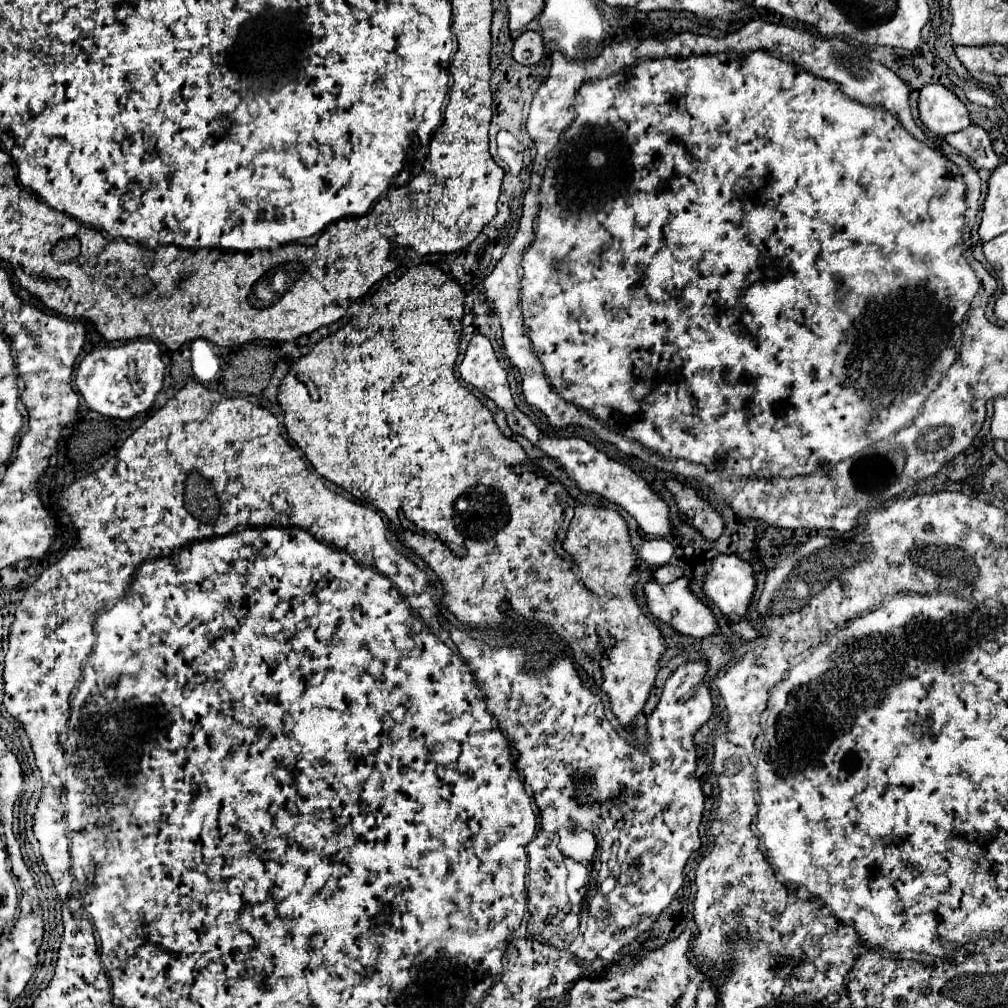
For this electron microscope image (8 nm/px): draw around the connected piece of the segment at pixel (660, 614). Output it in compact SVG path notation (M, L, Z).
M686 577L676 579L670 585L660 585L654 579L646 583L644 587L646 593L646 601L650 611L660 619L670 623L676 631L680 631L682 635L692 635L692 637L708 637L708 635L716 635L720 633L720 625L718 619L714 617L714 613L710 611L710 607L706 603L702 603L696 593L692 593L690 589L690 581Z

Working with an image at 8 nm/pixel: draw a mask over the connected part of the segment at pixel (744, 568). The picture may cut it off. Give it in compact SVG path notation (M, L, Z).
M720 555L714 559L704 579L706 595L722 609L724 615L746 615L756 587L756 573L750 563L736 555Z

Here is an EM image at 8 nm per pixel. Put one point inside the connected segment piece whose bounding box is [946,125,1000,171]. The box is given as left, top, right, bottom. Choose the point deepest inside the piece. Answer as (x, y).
(973, 141)

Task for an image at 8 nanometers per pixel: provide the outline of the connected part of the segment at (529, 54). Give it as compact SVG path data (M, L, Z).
M524 31L512 49L512 57L520 63L520 65L534 65L542 59L544 53L544 41L542 35L536 31Z

